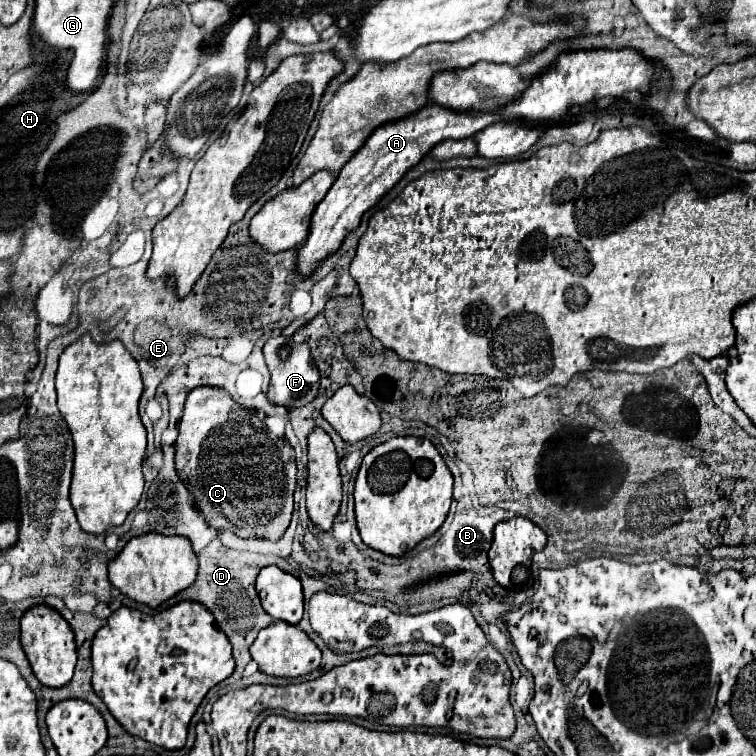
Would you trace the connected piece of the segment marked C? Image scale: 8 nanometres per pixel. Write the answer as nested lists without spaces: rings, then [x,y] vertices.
[[[198,386],[186,398],[174,448],[176,472],[208,526],[272,542],[286,532],[296,488],[294,448],[274,436],[256,412],[240,408],[224,388]]]

